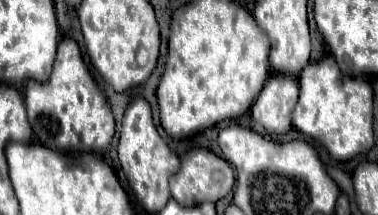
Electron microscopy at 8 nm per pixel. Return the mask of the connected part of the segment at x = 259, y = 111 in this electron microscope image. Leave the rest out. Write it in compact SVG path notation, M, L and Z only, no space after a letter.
M270 75L250 113L268 135L282 135L292 129L290 113L298 101L298 83L294 77Z

